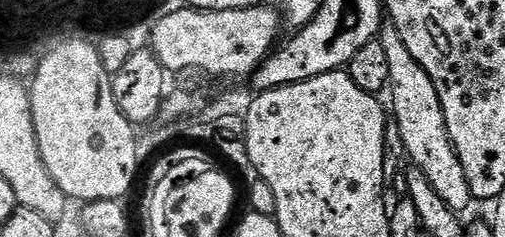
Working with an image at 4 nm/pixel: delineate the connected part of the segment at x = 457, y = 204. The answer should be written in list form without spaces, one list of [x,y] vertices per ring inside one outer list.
[[[394,27],[384,28],[381,40],[389,63],[389,109],[393,114],[394,128],[395,125],[399,128],[399,141],[403,144],[404,151],[411,156],[410,164],[424,173],[433,191],[444,200],[452,212],[456,215],[462,214],[462,209],[473,205],[473,198],[469,183],[465,179],[465,167],[461,167],[461,159],[451,146],[447,134],[437,87],[433,87],[433,79],[429,79],[425,67],[421,67],[421,63],[417,63],[417,59],[409,55],[409,47],[401,43],[401,35]]]

